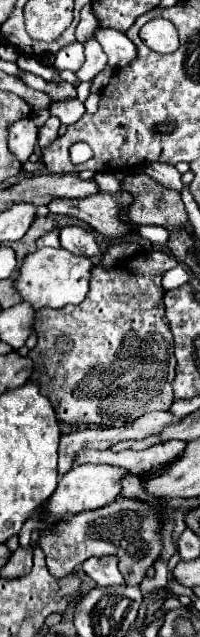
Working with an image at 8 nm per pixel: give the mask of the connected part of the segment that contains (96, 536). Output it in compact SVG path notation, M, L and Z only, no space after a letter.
M118 496L114 504L82 514L72 514L62 518L60 522L52 522L50 526L42 528L38 546L46 554L52 576L70 574L72 566L80 566L90 556L114 554L120 560L122 574L126 576L126 584L136 586L144 580L146 570L156 562L158 552L162 548L158 528L160 528L160 516L158 512L154 512L154 508Z

